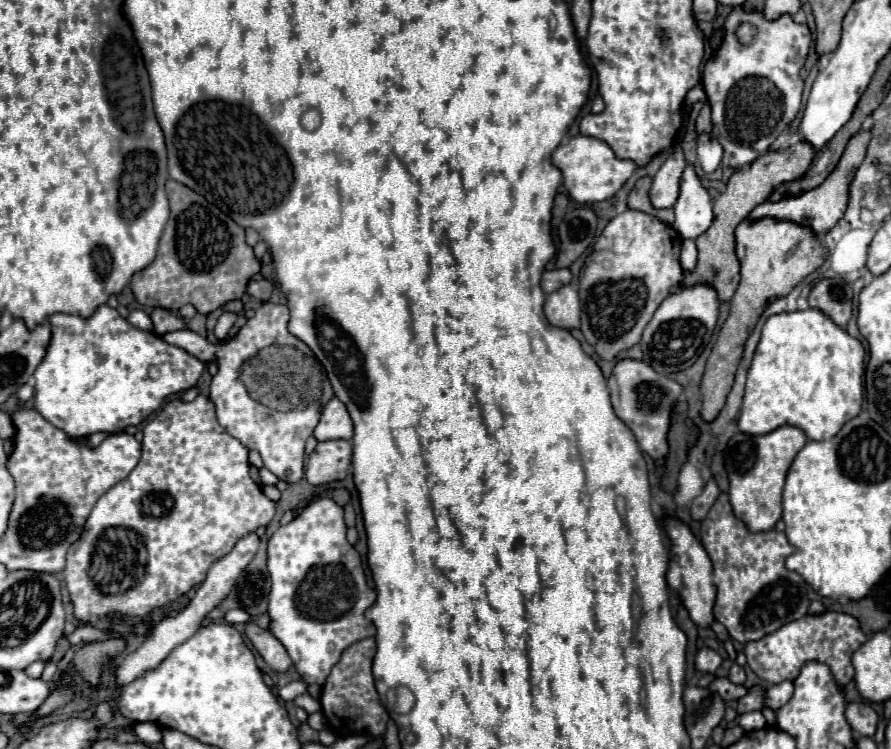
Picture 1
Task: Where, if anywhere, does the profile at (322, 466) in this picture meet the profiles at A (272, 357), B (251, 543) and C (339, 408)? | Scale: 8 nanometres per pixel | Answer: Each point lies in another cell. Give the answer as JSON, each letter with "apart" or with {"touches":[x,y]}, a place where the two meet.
{"A":{"touches":[304,467]},"B":"apart","C":{"touches":[335,439]}}

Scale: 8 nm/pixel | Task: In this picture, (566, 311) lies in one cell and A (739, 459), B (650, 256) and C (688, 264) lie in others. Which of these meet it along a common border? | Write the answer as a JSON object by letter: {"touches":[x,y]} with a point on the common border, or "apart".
{"A":"apart","B":{"touches":[580,307]},"C":"apart"}

